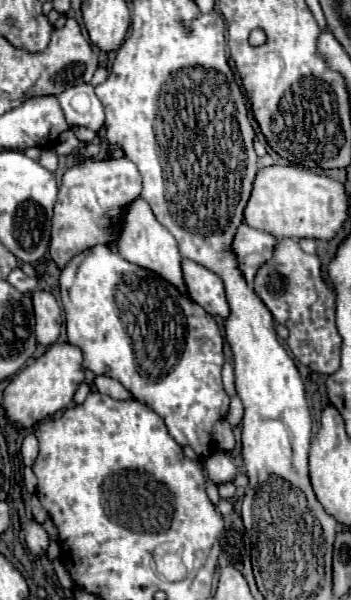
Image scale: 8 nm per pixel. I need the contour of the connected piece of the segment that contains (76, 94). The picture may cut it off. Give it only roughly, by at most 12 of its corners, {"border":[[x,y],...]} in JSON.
{"border":[[92,84],[64,90],[66,122],[100,132],[104,108]]}

